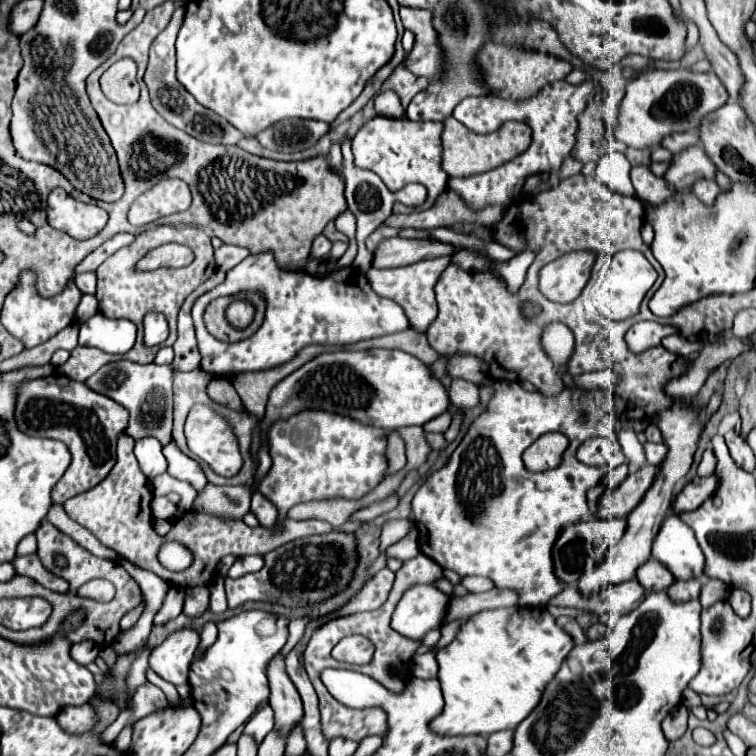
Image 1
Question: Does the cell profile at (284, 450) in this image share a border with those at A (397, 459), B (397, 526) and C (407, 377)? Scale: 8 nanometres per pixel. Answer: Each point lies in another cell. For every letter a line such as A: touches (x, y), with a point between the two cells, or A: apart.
A: touches (384, 456)
B: apart
C: touches (305, 411)

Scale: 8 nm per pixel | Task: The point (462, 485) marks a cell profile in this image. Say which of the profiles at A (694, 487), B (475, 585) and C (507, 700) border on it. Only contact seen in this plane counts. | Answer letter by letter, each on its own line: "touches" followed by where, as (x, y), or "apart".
A: apart
B: touches (481, 576)
C: touches (530, 606)

